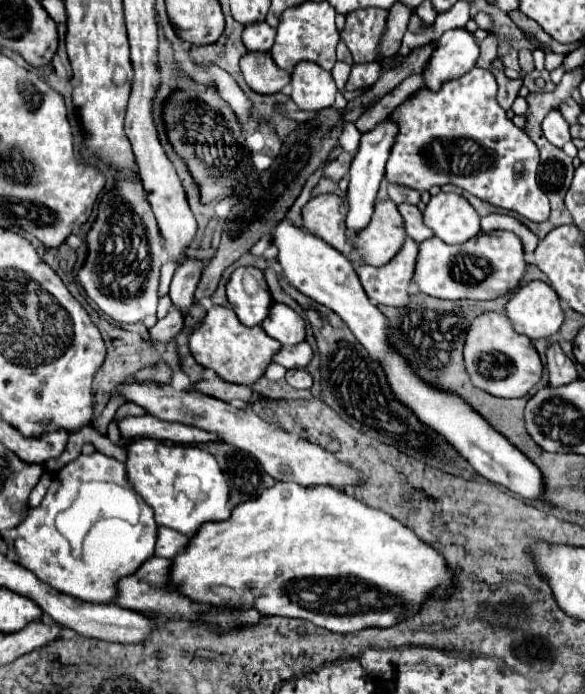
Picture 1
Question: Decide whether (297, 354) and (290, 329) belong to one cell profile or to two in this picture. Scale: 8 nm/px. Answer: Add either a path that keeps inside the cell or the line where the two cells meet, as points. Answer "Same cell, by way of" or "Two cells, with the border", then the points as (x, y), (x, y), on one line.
Two cells, with the border (283, 346), (299, 345), (300, 343), (306, 341)

